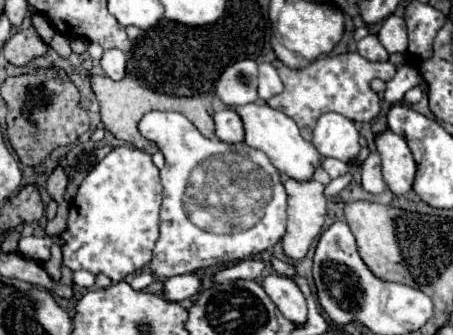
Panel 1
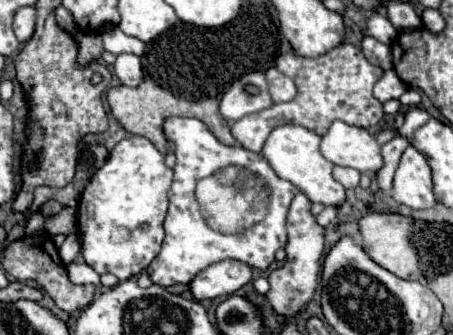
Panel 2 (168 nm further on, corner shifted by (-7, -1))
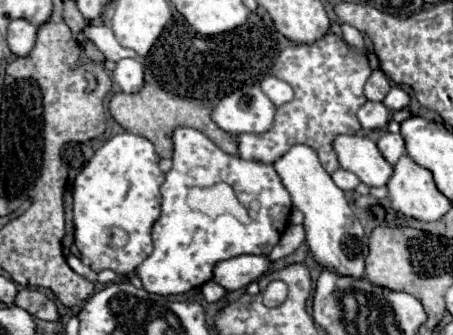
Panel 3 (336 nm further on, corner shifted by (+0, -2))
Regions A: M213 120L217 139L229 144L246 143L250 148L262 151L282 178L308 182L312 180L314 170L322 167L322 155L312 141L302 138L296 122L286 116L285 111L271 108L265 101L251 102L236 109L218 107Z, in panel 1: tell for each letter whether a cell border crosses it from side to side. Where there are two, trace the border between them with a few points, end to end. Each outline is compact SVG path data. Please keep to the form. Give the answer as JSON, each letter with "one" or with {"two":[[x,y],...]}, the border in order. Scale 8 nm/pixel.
{"A":{"two":[[235,109],[243,124],[244,142]]}}

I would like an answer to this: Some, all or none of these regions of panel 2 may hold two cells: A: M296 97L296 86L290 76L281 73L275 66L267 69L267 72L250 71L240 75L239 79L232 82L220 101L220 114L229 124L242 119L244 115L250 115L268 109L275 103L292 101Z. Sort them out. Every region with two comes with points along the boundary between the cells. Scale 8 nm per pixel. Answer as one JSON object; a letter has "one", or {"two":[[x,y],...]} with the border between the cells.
{"A":{"two":[[266,72],[267,90],[273,103]]}}

